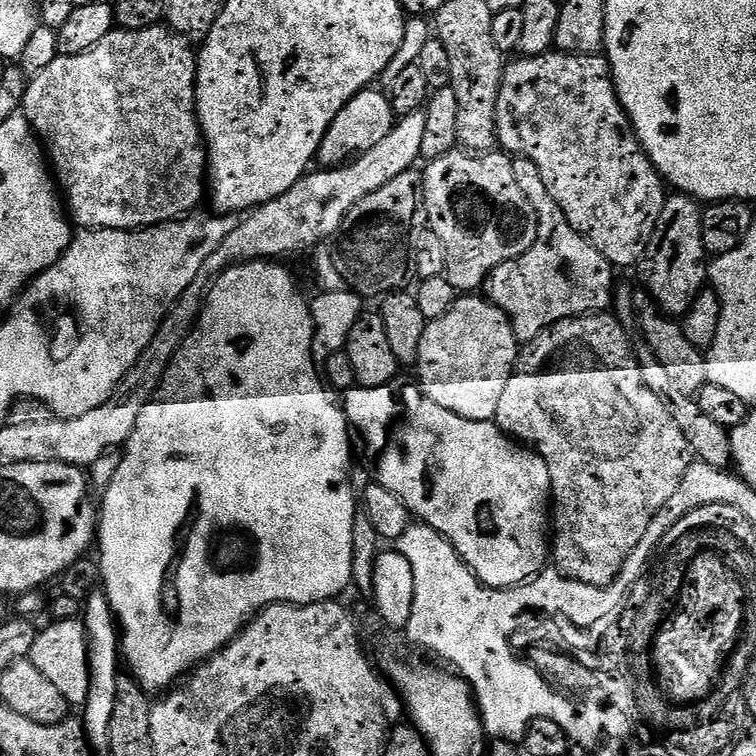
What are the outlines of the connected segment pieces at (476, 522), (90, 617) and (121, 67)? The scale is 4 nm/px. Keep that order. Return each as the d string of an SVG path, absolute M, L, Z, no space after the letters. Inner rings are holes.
M389 382L377 388L359 387L358 402L347 405L346 415L349 425L359 437L367 437L368 445L376 454L382 452L384 436L392 434L392 452L434 452L438 456L438 464L444 464L444 470L430 468L430 478L434 480L428 480L426 488L418 488L420 492L408 492L408 501L403 507L409 513L412 511L417 521L441 532L485 588L516 588L539 576L545 571L547 564L544 563L550 560L550 520L540 520L540 516L550 516L550 512L540 512L540 500L516 500L516 496L520 496L516 488L524 488L516 476L524 476L524 472L528 472L528 464L536 464L536 468L540 468L543 458L528 460L528 456L524 456L524 446L509 439L493 421L467 420L442 406L436 408L438 402L425 394L419 383L396 383ZM418 424L428 438L434 436L434 440L440 440L434 450L418 450Z
M98 590L86 602L86 618L84 625L89 638L89 664L91 666L90 690L87 691L87 702L82 706L82 723L89 747L95 753L107 753L109 746L110 718L114 714L117 702L117 682L120 677L120 632L115 613L108 604L108 597Z
M168 26L143 28L142 30L113 30L98 46L77 56L57 56L40 73L27 81L25 96L22 99L24 117L32 123L32 130L40 137L47 159L54 169L55 179L62 189L67 211L71 219L84 230L94 228L123 228L139 230L170 220L181 219L193 211L192 208L206 196L206 148L202 143L200 121L196 118L196 61L194 48L191 48L189 37Z

